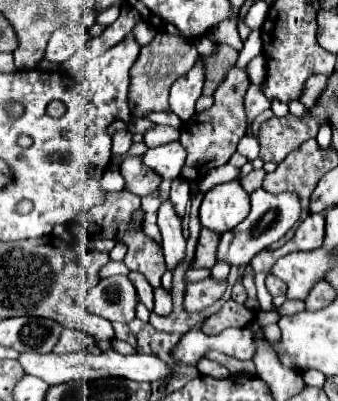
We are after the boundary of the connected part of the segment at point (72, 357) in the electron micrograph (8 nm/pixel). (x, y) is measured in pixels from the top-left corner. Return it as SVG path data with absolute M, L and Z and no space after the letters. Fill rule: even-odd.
M104 351L100 355L94 353L68 353L68 355L58 355L58 353L20 353L18 357L22 369L26 375L34 375L42 379L48 385L60 385L60 383L70 383L70 381L94 381L94 379L106 379L106 377L120 377L120 379L130 379L130 381L168 381L174 375L174 369L168 367L162 359L154 355L120 355L116 351Z

